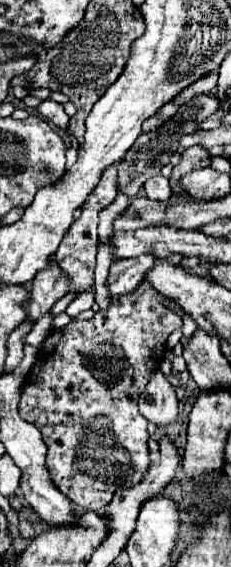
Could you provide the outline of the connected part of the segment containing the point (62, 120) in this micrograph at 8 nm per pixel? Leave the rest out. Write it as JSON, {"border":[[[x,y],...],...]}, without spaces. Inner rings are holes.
{"border":[[[44,100],[40,106],[38,106],[38,112],[52,124],[56,124],[58,128],[66,130],[68,128],[68,114],[64,112],[62,104],[58,102],[52,102],[52,100]]]}

